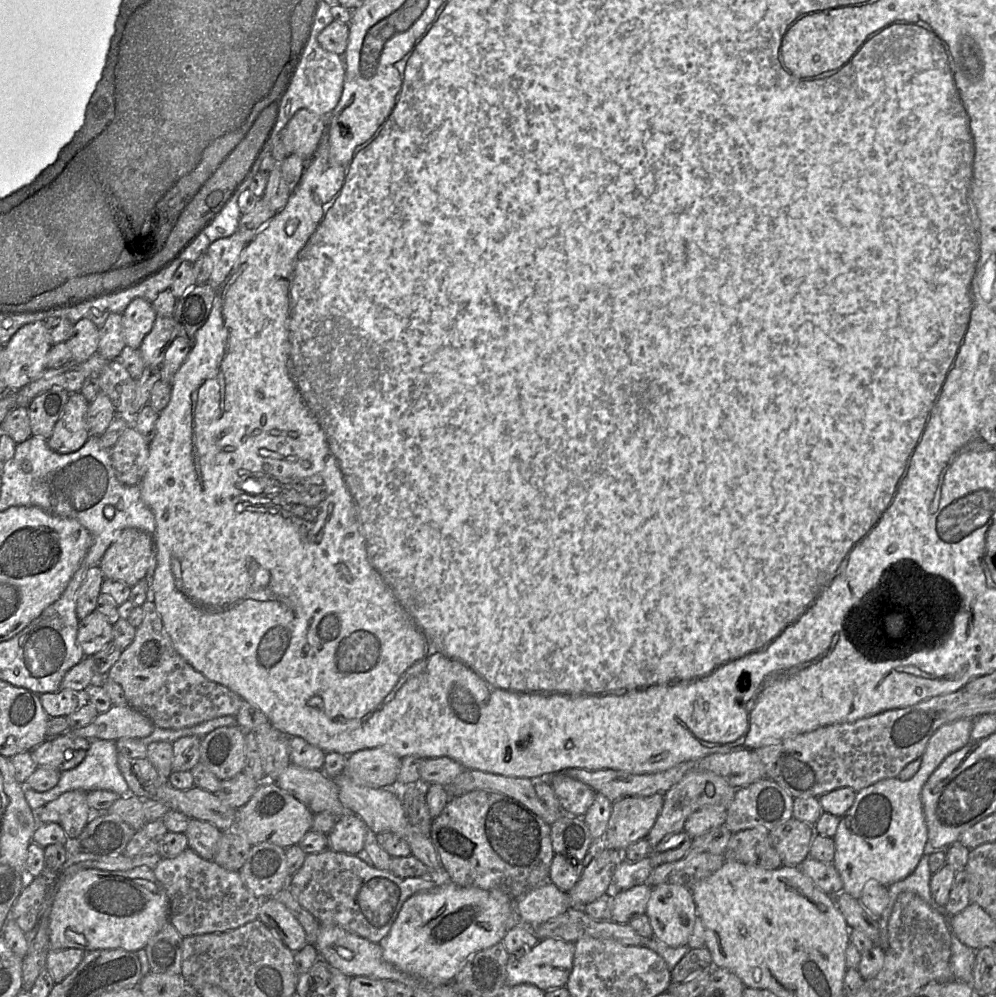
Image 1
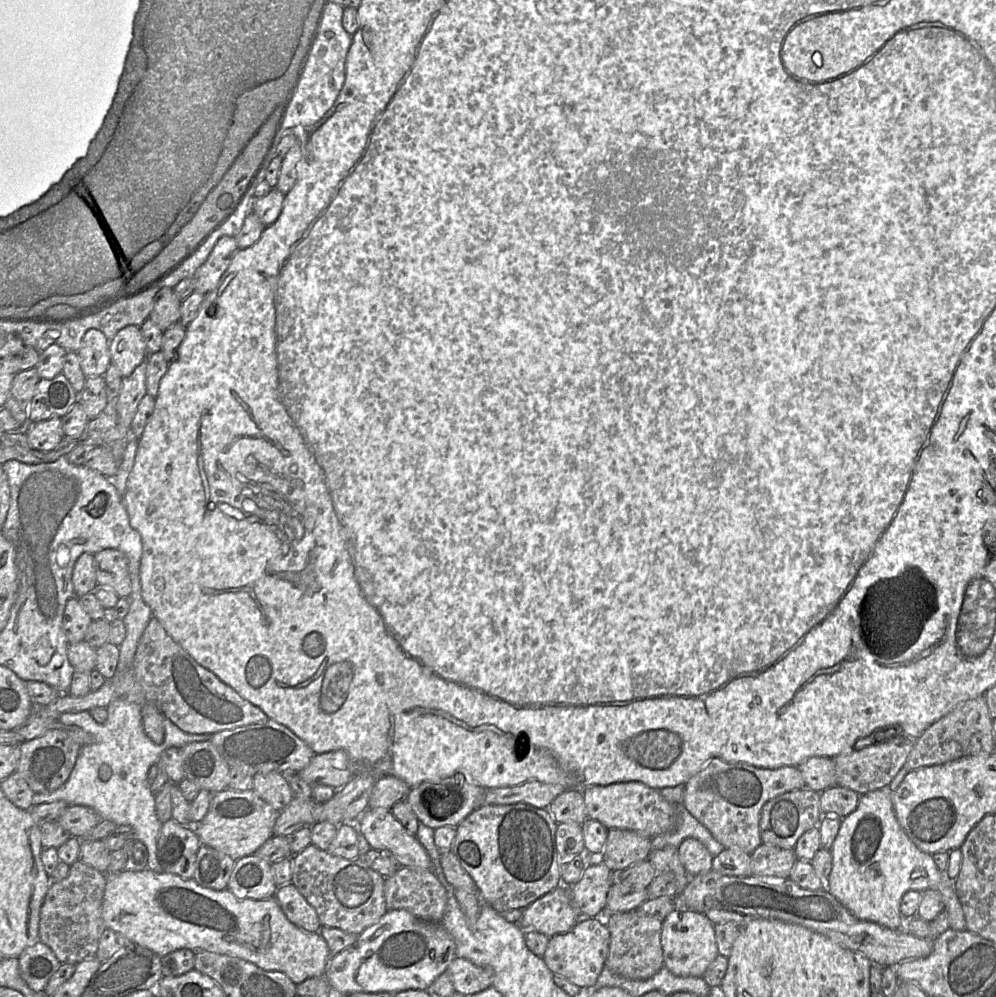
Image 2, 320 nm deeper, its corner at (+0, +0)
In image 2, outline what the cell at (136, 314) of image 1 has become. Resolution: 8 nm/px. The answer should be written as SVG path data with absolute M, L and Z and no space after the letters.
M130 325L121 329L110 342L110 356L122 377L130 376L148 356L141 327Z

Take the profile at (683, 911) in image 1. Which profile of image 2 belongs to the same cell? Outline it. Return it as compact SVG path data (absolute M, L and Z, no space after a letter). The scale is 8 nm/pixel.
M675 909L662 921L661 946L664 966L679 977L702 977L718 955L714 924L704 914L688 909Z

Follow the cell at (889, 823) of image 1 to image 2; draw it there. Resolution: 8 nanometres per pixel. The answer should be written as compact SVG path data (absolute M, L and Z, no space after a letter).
M889 785L860 796L857 808L842 818L830 849L832 870L825 888L856 918L877 923L891 930L904 928L900 912L903 895L912 890L940 893L953 930L965 931L966 921L955 889L955 880L936 866L932 855L919 850L901 828L890 797Z

